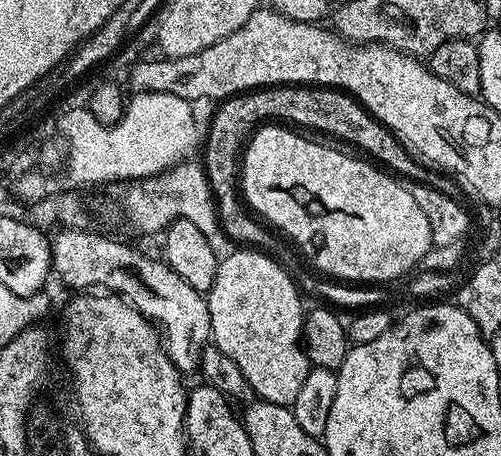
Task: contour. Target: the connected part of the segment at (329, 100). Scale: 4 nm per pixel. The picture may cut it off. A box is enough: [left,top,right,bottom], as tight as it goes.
[202,86,465,245]

